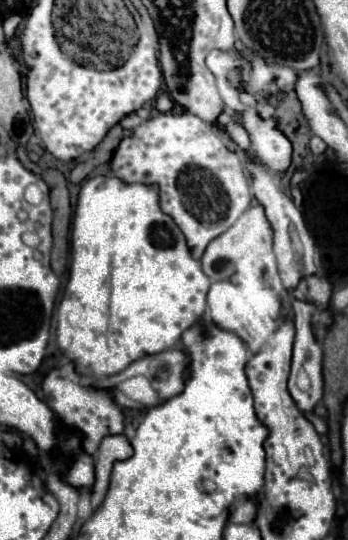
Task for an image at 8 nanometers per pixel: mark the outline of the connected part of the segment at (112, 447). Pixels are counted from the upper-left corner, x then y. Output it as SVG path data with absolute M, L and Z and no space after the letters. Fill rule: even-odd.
M111 435L111 437L105 437L101 441L99 451L93 457L93 465L95 465L95 483L91 487L91 507L93 507L93 511L99 509L99 505L103 503L113 463L117 459L131 457L131 453L133 453L133 449L131 449L125 435Z

